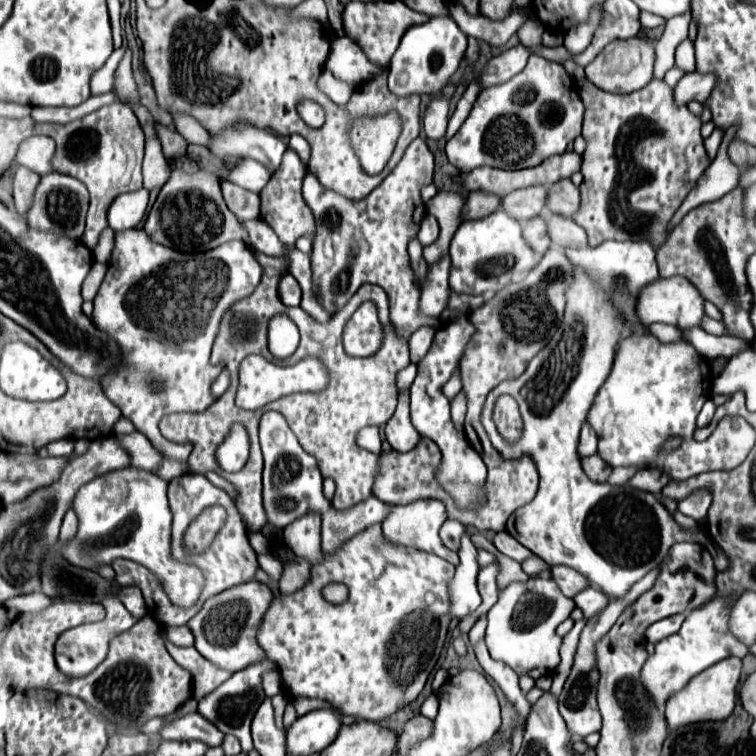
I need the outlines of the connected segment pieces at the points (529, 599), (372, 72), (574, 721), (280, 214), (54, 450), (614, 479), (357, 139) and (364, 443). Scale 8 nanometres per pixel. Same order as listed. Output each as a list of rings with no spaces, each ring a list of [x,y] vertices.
[[[541,571],[527,583],[511,583],[499,593],[499,601],[487,613],[485,643],[491,657],[507,663],[517,675],[531,675],[533,679],[551,675],[561,663],[559,649],[563,643],[555,629],[573,609],[573,599],[567,599],[559,591],[549,571]]]
[[[347,35],[335,37],[331,43],[331,53],[327,57],[327,69],[333,71],[335,77],[361,83],[367,79],[373,79],[375,75],[381,75],[387,71],[387,65],[375,65],[371,63],[361,47]]]
[[[660,566],[651,570],[647,575],[633,585],[633,589],[629,591],[629,595],[625,599],[611,599],[607,609],[595,617],[595,619],[589,619],[583,633],[581,633],[581,639],[579,639],[579,649],[575,653],[575,663],[571,667],[571,673],[565,681],[565,687],[559,695],[559,713],[561,717],[565,719],[567,727],[571,733],[575,735],[581,735],[581,737],[587,737],[589,733],[595,733],[601,729],[601,715],[599,715],[599,707],[597,707],[597,685],[599,685],[599,667],[595,667],[595,643],[599,643],[599,639],[603,635],[607,635],[607,631],[615,625],[617,617],[623,613],[623,609],[631,603],[631,599],[639,599],[639,595],[643,595],[643,591],[649,591],[651,585],[655,585],[655,579],[659,577]]]
[[[290,150],[283,155],[279,171],[271,177],[267,187],[263,189],[263,205],[261,205],[261,219],[273,229],[281,231],[281,243],[287,249],[293,249],[299,237],[315,237],[315,217],[311,215],[311,209],[307,207],[303,195],[301,195],[301,181],[305,177],[305,166],[298,155]]]
[[[59,439],[51,445],[47,445],[49,455],[71,455],[73,453],[73,441],[71,439]]]
[[[619,467],[619,469],[613,469],[611,477],[607,479],[609,485],[625,485],[629,481],[629,477],[633,477],[637,469],[629,469],[629,467]]]
[[[395,113],[367,117],[353,123],[349,134],[363,171],[379,175],[401,135],[401,123]]]
[[[363,427],[357,435],[357,443],[361,449],[371,453],[381,453],[381,433],[379,427]]]

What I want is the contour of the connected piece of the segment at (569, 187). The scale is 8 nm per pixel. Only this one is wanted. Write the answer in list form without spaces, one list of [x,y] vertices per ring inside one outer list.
[[[563,179],[559,183],[555,183],[549,189],[549,197],[547,197],[547,209],[563,215],[563,217],[573,217],[573,213],[579,209],[581,203],[581,195],[579,195],[579,187],[575,187],[571,183],[571,179]]]

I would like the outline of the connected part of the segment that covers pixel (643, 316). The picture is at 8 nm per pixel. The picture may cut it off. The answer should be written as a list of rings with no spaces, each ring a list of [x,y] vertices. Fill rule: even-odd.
[[[685,277],[657,279],[649,287],[645,287],[645,291],[639,295],[637,315],[645,327],[651,323],[667,323],[685,331],[685,329],[701,325],[705,317],[705,299],[699,295],[697,287],[689,283]]]

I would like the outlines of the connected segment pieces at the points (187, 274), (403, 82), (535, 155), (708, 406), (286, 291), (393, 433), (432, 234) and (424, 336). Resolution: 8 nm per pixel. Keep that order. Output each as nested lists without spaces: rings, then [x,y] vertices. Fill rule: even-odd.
[[[143,229],[115,233],[115,249],[109,259],[109,269],[97,297],[93,299],[93,323],[97,329],[105,331],[111,339],[119,343],[123,365],[115,375],[105,375],[101,379],[101,385],[105,395],[121,409],[123,417],[127,417],[143,435],[147,435],[147,439],[151,439],[151,443],[159,447],[163,455],[185,461],[193,451],[191,443],[167,441],[159,433],[159,421],[169,413],[201,413],[215,401],[211,393],[211,383],[221,373],[223,365],[209,365],[209,355],[219,331],[219,323],[225,311],[229,311],[239,299],[245,299],[255,291],[261,275],[261,265],[243,241],[229,241],[207,253],[187,255],[155,243],[149,235],[145,235]],[[153,381],[163,381],[163,391],[153,393]]]
[[[433,17],[423,25],[413,25],[401,39],[399,49],[395,51],[389,63],[389,89],[395,95],[411,95],[411,93],[437,93],[449,81],[449,77],[457,71],[467,49],[467,35],[459,29],[459,25],[449,17]]]
[[[529,59],[519,75],[479,93],[469,117],[447,141],[445,151],[461,173],[471,173],[485,165],[495,169],[537,167],[547,157],[563,153],[581,135],[583,113],[581,95],[563,65],[547,59]],[[503,115],[517,115],[519,119],[503,119]]]
[[[707,399],[701,413],[699,413],[699,417],[697,417],[697,427],[705,427],[707,423],[711,423],[711,419],[715,415],[715,409],[717,409],[717,405],[711,399]]]
[[[285,275],[279,283],[279,295],[281,295],[281,301],[289,307],[295,307],[301,303],[301,287],[299,283],[293,279],[293,275]]]
[[[409,391],[399,395],[399,405],[385,425],[385,437],[389,445],[399,453],[411,451],[421,441],[421,435],[415,431],[409,417]]]
[[[427,213],[425,219],[421,221],[421,229],[419,229],[417,237],[419,237],[419,241],[429,241],[427,245],[437,241],[437,237],[439,237],[439,223],[437,223],[437,219],[431,213]]]
[[[421,327],[409,337],[409,351],[411,351],[411,361],[417,363],[431,347],[435,329],[433,327]]]

